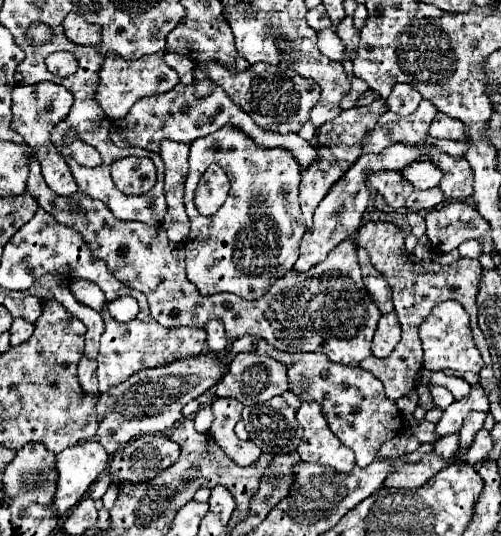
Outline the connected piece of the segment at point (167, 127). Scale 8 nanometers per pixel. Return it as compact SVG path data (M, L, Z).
M178 83L172 91L168 91L164 95L144 97L128 111L128 115L124 119L112 121L110 137L118 147L139 147L158 153L160 141L164 141L164 139L190 145L194 139L214 133L224 125L234 125L234 127L242 129L260 147L288 149L300 167L310 167L318 159L318 149L314 145L310 145L310 141L298 137L296 133L282 135L282 133L266 133L264 129L258 129L258 125L254 125L254 121L250 121L250 117L246 117L246 113L242 113L242 109L238 109L238 105L234 105L230 101L230 97L226 97L226 91L220 85L216 85L208 97L196 97L194 83L190 83L190 85Z

